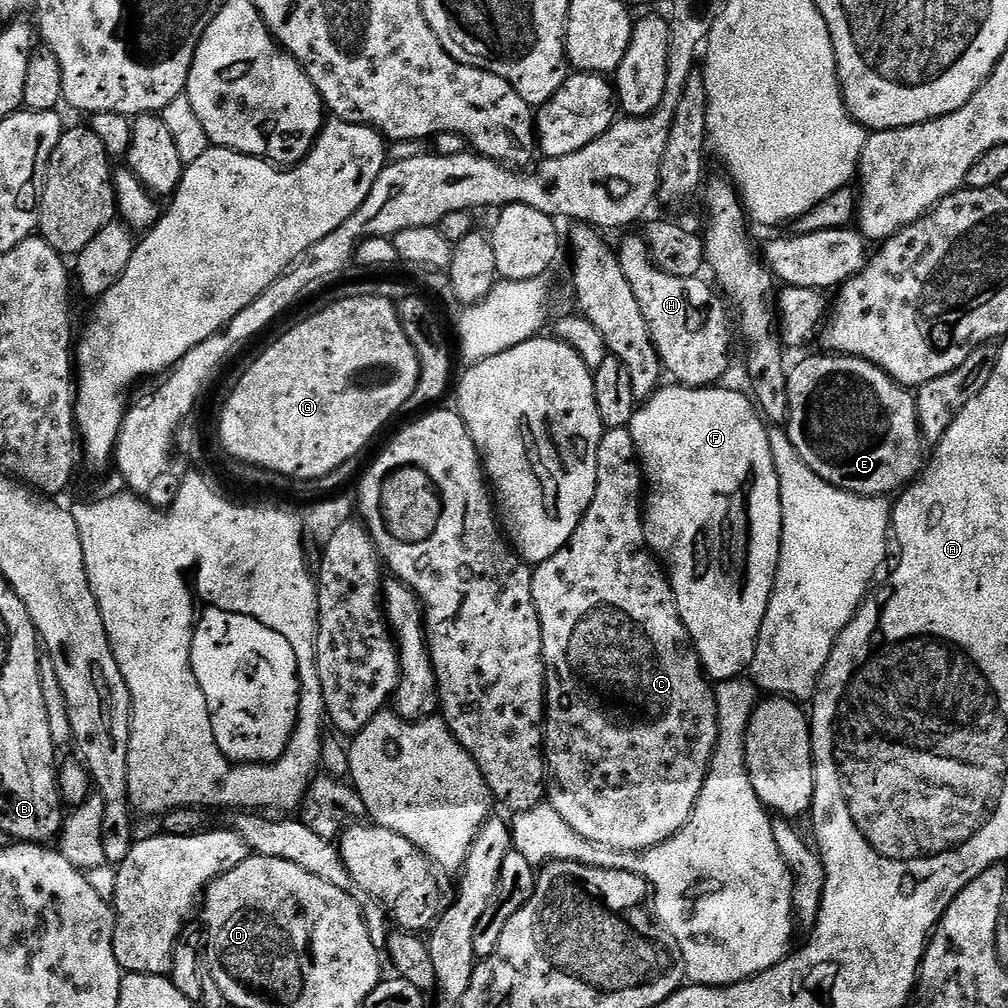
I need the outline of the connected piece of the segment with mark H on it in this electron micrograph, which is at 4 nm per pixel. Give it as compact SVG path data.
M643 235L626 237L620 248L618 247L618 255L622 274L626 274L626 282L630 282L630 290L634 290L638 306L642 306L642 318L646 318L646 326L650 326L656 353L659 354L660 363L664 365L667 375L672 375L676 379L673 381L690 388L706 388L723 381L720 379L727 374L728 363L732 360L734 324L733 321L732 324L728 321L728 312L724 309L725 301L718 295L717 289L711 283L703 284L703 279L666 274L661 268L657 268Z

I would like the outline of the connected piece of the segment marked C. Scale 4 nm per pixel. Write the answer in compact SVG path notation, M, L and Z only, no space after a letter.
M628 428L607 429L603 438L600 439L600 445L598 446L598 482L594 490L594 498L590 502L590 506L586 510L586 514L582 518L578 530L574 530L570 542L566 542L566 546L562 546L562 550L558 550L558 554L554 554L554 558L535 565L532 573L532 593L534 594L534 606L538 610L538 618L542 626L542 650L544 651L544 667L546 669L546 723L544 725L546 800L547 803L552 805L554 810L558 810L558 814L562 814L564 821L570 825L570 830L578 830L578 834L582 834L582 838L586 838L590 842L598 842L602 846L610 846L619 852L645 852L647 848L656 848L659 844L665 844L674 834L678 834L678 830L682 830L682 826L686 826L686 822L692 817L692 811L696 805L698 794L702 794L702 786L708 777L708 763L712 760L712 755L716 749L716 739L718 738L719 712L716 709L716 694L713 685L710 683L708 677L705 676L704 669L700 667L700 659L698 658L696 649L692 647L690 634L678 614L678 602L672 589L672 581L667 571L662 567L661 561L653 555L644 539L642 493L645 491L645 488L646 481L642 475L642 465L636 454L636 447L634 446L634 438L631 431Z

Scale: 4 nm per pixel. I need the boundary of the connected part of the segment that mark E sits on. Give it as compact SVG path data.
M819 354L820 356L808 356L805 360L800 360L796 365L791 365L788 372L788 419L786 421L786 431L790 442L794 442L794 450L802 454L802 462L814 470L826 482L838 486L847 492L853 492L856 496L874 496L877 498L887 497L887 492L899 493L908 487L913 480L919 477L926 464L926 441L920 432L920 422L918 420L918 410L916 409L915 395L879 368L874 362L863 360L860 356L838 356L835 354Z

